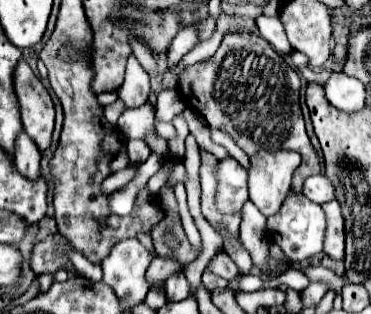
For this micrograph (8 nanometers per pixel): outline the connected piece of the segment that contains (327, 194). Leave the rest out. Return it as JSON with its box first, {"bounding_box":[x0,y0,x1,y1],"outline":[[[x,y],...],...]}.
{"bounding_box":[304,175,334,203],"outline":[[[312,175],[304,181],[304,195],[314,201],[314,203],[328,203],[334,199],[334,185],[322,177],[322,175]]]}

